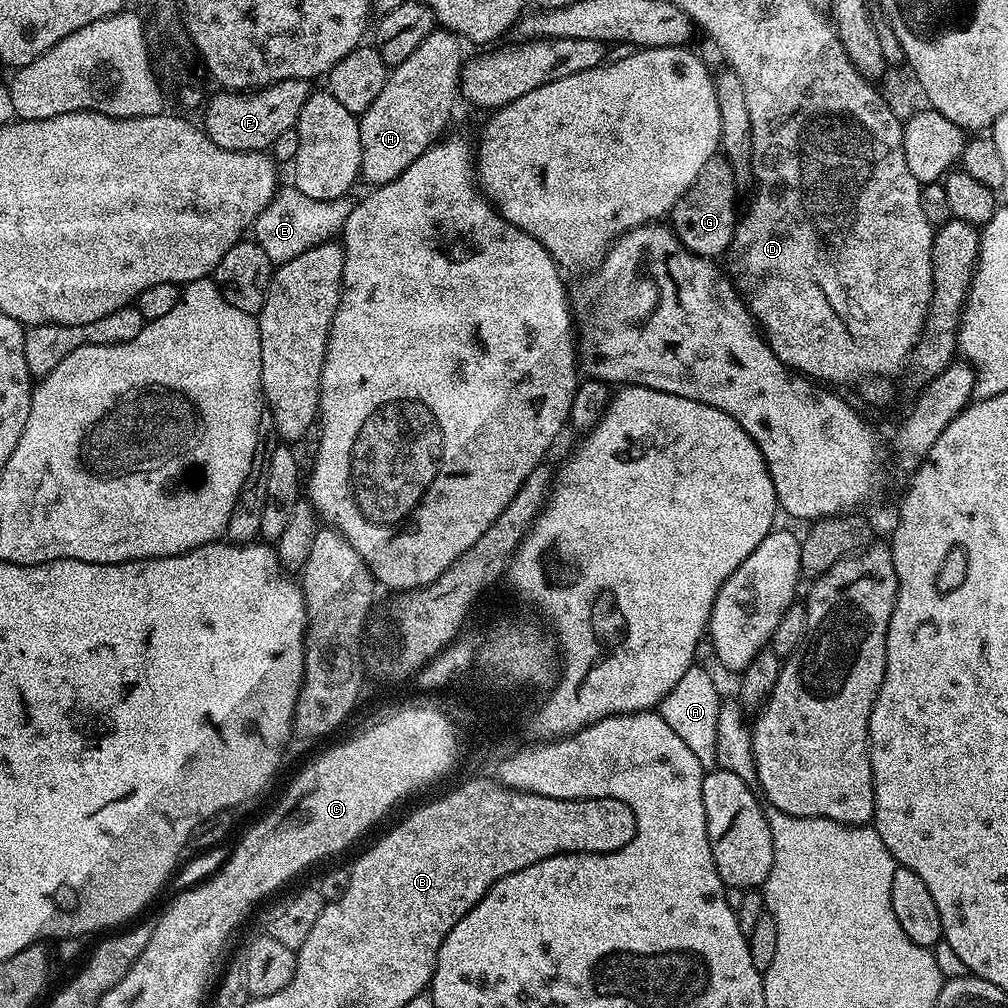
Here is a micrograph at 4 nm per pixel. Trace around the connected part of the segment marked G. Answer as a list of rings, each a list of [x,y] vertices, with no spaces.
[[[722,156],[712,157],[672,208],[670,222],[673,231],[691,252],[716,258],[727,247],[729,249],[735,239],[738,220],[736,200],[738,193],[731,164]]]

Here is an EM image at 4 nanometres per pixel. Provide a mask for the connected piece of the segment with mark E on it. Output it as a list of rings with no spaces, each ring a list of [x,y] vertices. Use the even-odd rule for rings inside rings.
[[[281,187],[253,224],[254,238],[272,263],[279,266],[318,244],[333,241],[343,231],[353,206],[353,199],[348,196],[330,201],[314,200],[300,193],[296,187]]]

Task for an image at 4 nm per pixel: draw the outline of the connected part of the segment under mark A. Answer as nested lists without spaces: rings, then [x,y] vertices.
[[[693,666],[682,674],[678,686],[666,694],[666,698],[659,704],[658,711],[661,718],[686,742],[686,747],[694,753],[694,758],[705,770],[716,768],[716,747],[718,746],[718,710],[722,703],[722,695],[716,689],[716,680],[704,668]]]

